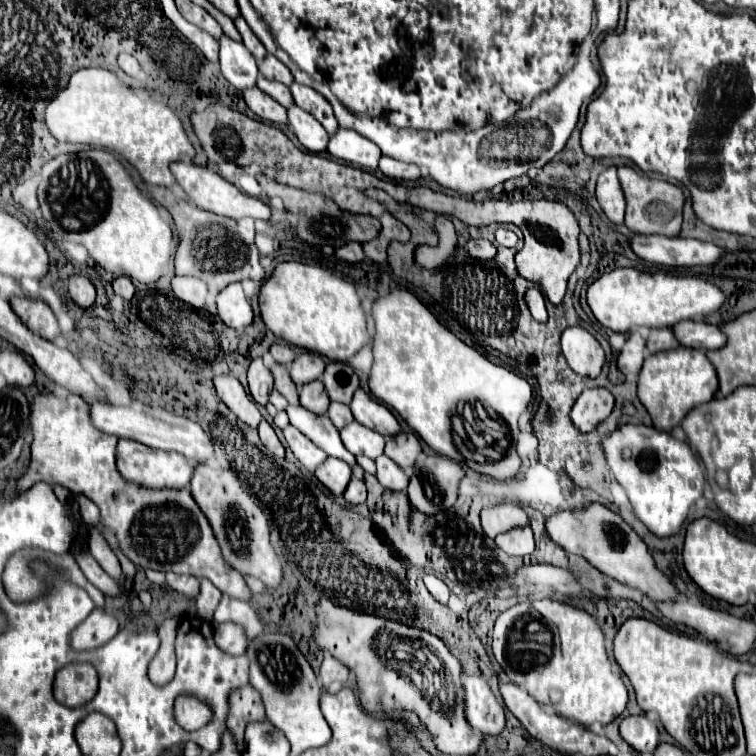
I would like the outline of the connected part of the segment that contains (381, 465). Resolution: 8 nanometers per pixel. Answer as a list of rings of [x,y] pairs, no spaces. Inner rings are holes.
[[[381,455],[377,461],[377,479],[385,489],[391,491],[405,491],[409,477],[403,473],[403,469],[391,461],[387,455]]]

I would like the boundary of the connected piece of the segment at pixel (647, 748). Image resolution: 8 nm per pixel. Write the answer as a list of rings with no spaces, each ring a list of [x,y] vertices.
[[[631,715],[625,717],[619,725],[621,737],[639,753],[653,753],[659,743],[659,731],[657,727],[647,721],[643,715]]]

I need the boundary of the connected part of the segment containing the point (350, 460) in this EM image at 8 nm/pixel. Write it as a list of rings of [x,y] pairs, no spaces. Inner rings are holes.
[[[287,407],[287,415],[291,425],[295,425],[303,435],[307,435],[319,449],[323,449],[329,457],[337,457],[345,461],[349,467],[353,467],[357,461],[355,457],[345,449],[345,445],[339,439],[339,431],[333,427],[329,417],[315,415],[303,407]]]

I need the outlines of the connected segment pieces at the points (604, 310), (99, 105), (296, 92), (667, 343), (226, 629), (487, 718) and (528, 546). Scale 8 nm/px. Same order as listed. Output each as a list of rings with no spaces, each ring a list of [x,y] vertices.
[[[613,269],[595,279],[587,289],[587,305],[595,319],[617,333],[627,333],[631,325],[673,327],[685,319],[701,319],[715,313],[723,301],[723,291],[713,282],[698,275],[677,276],[664,270],[643,273],[637,269]]]
[[[97,67],[79,69],[69,77],[67,87],[49,101],[45,123],[57,141],[85,143],[119,153],[149,185],[173,185],[175,177],[169,171],[169,163],[193,161],[195,157],[195,149],[187,139],[179,117],[165,103],[141,99],[111,71]]]
[[[293,83],[291,87],[291,93],[293,93],[293,99],[295,99],[295,105],[299,105],[301,109],[305,109],[307,113],[311,113],[325,129],[329,135],[335,135],[337,129],[339,129],[339,123],[333,115],[333,109],[331,109],[331,103],[321,95],[317,93],[315,89],[311,87],[305,87],[301,83]]]
[[[651,329],[647,337],[647,351],[657,353],[657,351],[671,351],[677,349],[677,339],[671,329]]]
[[[221,623],[213,631],[215,631],[215,643],[223,651],[227,651],[231,655],[243,655],[245,653],[247,639],[245,639],[245,633],[243,633],[243,627],[241,625]]]
[[[465,677],[465,713],[469,725],[483,735],[499,735],[505,729],[505,707],[481,677]]]
[[[529,525],[513,527],[513,529],[497,535],[495,543],[499,549],[503,549],[507,555],[513,555],[513,557],[525,557],[525,555],[533,553],[533,549],[535,549],[533,531]]]

